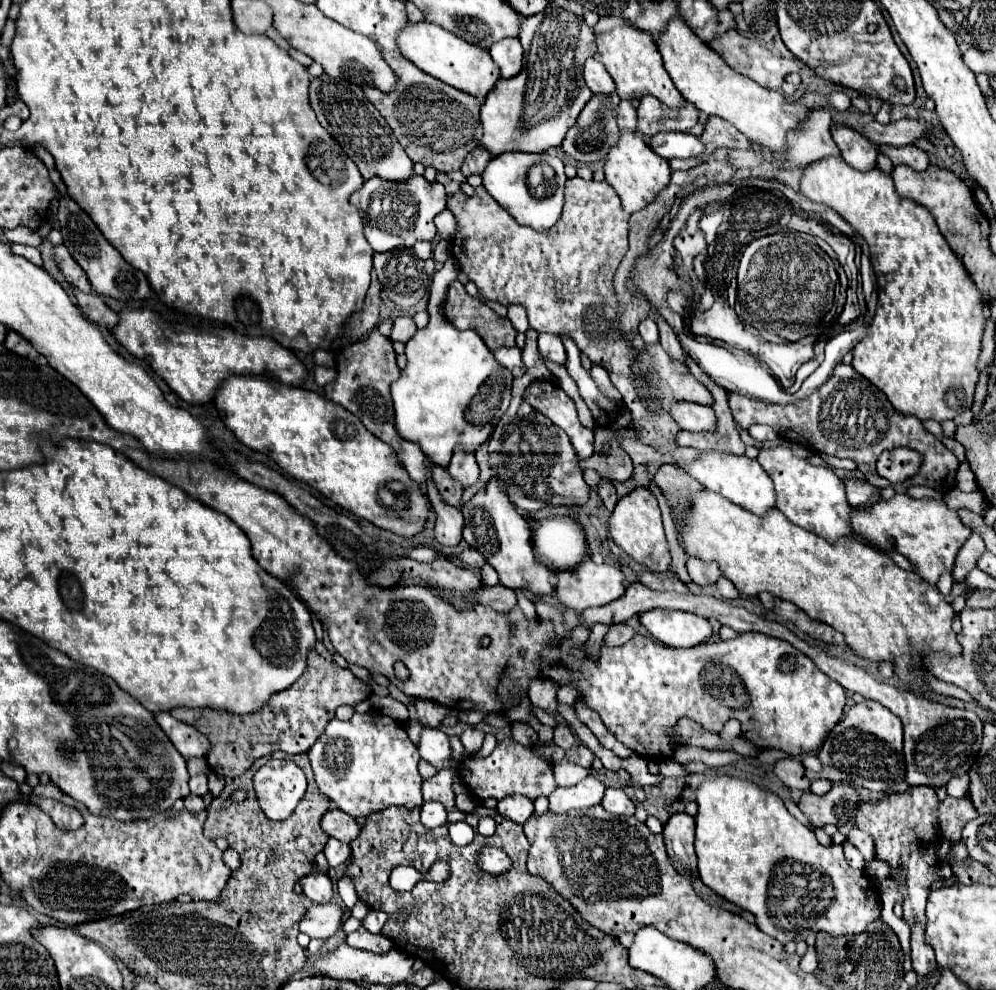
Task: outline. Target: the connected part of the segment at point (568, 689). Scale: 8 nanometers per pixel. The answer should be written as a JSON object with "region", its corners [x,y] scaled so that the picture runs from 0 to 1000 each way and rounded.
{"region":[[[573,692],[563,693],[559,696],[559,706],[563,711],[575,713],[579,707],[579,698]]]}

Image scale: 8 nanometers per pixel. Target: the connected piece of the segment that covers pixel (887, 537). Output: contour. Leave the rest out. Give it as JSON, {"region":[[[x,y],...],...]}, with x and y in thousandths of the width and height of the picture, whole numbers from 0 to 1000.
{"region":[[[899,500],[897,504],[885,504],[870,514],[858,514],[854,520],[854,532],[868,546],[883,551],[883,555],[909,561],[919,571],[921,579],[937,591],[949,577],[957,577],[959,563],[975,540],[975,534],[965,528],[961,516],[953,514],[949,506],[933,502],[917,504],[913,500]]]}

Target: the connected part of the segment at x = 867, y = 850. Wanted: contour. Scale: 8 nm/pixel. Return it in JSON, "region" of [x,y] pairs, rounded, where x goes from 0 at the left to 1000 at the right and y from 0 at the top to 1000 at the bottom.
{"region":[[[854,837],[852,843],[850,843],[850,847],[866,862],[866,868],[868,870],[874,870],[879,866],[879,856],[877,856],[879,852],[874,849],[874,845],[870,841],[866,841],[862,837]]]}

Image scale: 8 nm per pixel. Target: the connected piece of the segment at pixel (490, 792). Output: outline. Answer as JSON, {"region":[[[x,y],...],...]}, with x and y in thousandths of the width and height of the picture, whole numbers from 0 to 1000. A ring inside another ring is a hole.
{"region":[[[515,746],[501,748],[497,759],[487,767],[471,769],[469,765],[463,771],[461,785],[471,795],[471,799],[481,807],[491,807],[491,805],[505,807],[515,801],[523,801],[523,803],[529,803],[531,807],[539,807],[541,803],[551,803],[559,795],[555,785],[555,773],[549,767],[537,763],[533,755],[525,755]]]}

